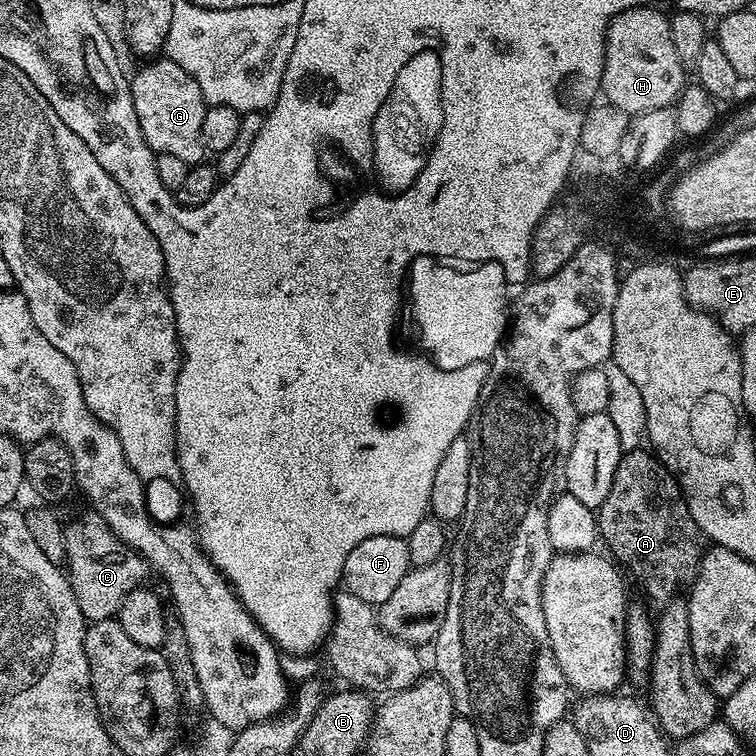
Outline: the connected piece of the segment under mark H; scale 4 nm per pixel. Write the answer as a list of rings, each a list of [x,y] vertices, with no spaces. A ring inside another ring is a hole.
[[[655,6],[631,8],[609,22],[608,29],[604,32],[604,69],[600,83],[603,99],[607,103],[629,114],[672,108],[675,105],[686,87],[686,65],[678,58],[674,34],[670,34],[671,25],[669,13],[659,12]]]

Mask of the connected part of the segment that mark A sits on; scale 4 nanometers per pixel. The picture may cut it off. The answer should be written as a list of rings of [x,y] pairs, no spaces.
[[[639,447],[621,455],[618,470],[614,470],[610,494],[606,494],[606,502],[602,502],[598,509],[599,539],[608,543],[607,551],[611,559],[627,573],[630,580],[632,575],[633,582],[650,599],[657,600],[657,605],[663,606],[679,593],[676,591],[683,584],[685,587],[695,580],[696,570],[706,551],[706,538],[690,514],[684,493],[680,491],[680,483],[651,451],[644,451],[643,447]]]

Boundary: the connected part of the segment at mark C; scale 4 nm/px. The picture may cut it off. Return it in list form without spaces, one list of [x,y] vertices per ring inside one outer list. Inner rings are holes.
[[[90,510],[86,514],[81,520],[74,521],[72,525],[68,524],[65,531],[66,575],[85,621],[111,620],[119,613],[124,599],[145,583],[144,579],[150,576],[150,569],[147,562],[134,549],[128,548],[115,536],[110,526],[106,526],[106,522],[98,513]]]

